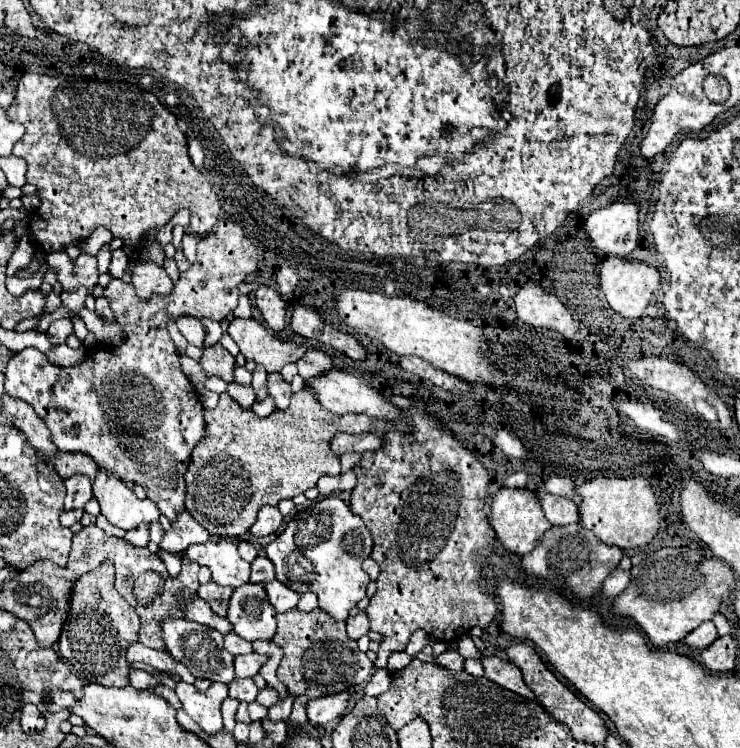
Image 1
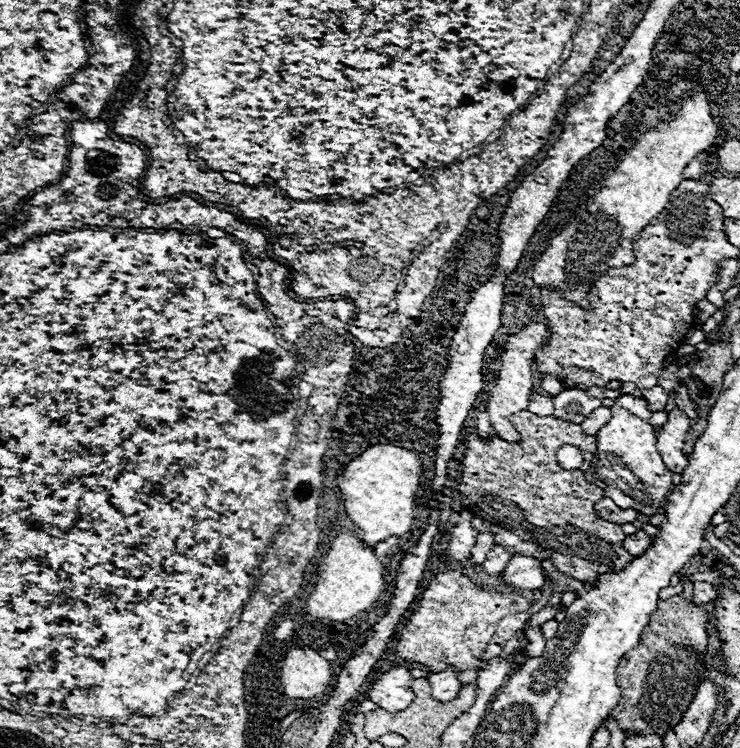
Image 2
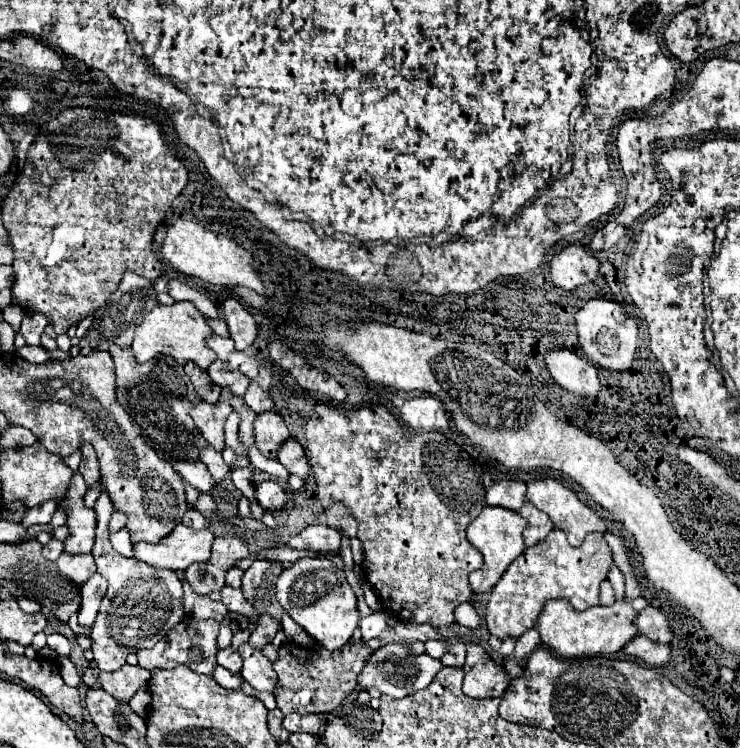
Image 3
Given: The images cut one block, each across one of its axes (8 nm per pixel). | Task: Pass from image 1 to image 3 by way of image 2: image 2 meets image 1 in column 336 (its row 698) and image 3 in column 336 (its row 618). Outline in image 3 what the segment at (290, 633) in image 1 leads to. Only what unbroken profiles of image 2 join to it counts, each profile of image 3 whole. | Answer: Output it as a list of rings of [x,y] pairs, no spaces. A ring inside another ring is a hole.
[[[350,640],[340,650],[326,650],[322,648],[322,656],[310,658],[302,652],[302,648],[286,642],[278,648],[278,660],[274,662],[274,670],[278,674],[276,684],[276,704],[284,714],[298,712],[298,714],[326,714],[332,712],[342,704],[342,700],[356,688],[358,672],[362,672],[366,660],[370,658],[372,650],[368,648],[366,640]]]

